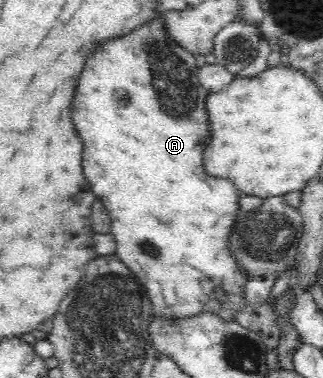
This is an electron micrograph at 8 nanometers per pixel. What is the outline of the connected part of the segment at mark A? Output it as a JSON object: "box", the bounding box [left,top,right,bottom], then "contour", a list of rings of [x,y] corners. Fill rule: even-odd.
{"box":[72,22,247,322],"contour":[[[148,22],[146,26],[138,28],[136,32],[112,40],[104,44],[96,54],[92,54],[84,66],[84,72],[78,82],[78,90],[72,102],[72,120],[78,130],[78,136],[84,142],[82,153],[83,174],[86,182],[90,182],[91,192],[101,198],[105,210],[109,212],[111,218],[111,233],[116,239],[117,248],[115,255],[136,275],[136,278],[146,287],[146,295],[150,297],[151,318],[168,318],[170,322],[182,318],[198,317],[198,314],[210,313],[218,314],[222,321],[236,321],[237,314],[245,306],[245,292],[243,288],[247,282],[247,273],[237,264],[237,260],[230,254],[230,247],[222,254],[222,240],[230,242],[229,238],[233,233],[233,226],[238,215],[242,212],[239,206],[239,198],[243,195],[238,194],[238,189],[234,190],[234,184],[226,178],[210,177],[204,171],[202,156],[202,142],[206,142],[206,134],[210,132],[210,119],[208,119],[206,99],[210,94],[198,80],[197,67],[194,55],[188,53],[184,47],[172,41],[166,30],[162,27],[162,22]]]}

